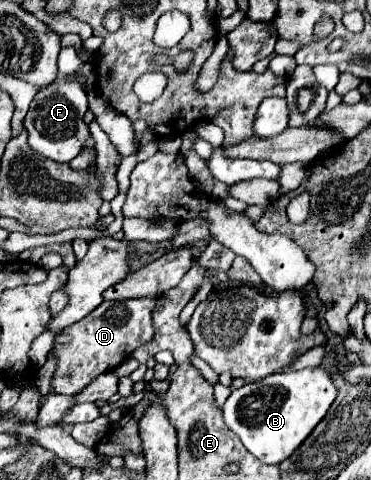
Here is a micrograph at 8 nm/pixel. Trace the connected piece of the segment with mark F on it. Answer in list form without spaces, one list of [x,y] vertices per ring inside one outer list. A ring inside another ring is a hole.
[[[57,78],[53,84],[39,90],[31,108],[25,116],[25,128],[29,132],[29,146],[53,160],[53,162],[71,162],[89,136],[89,128],[83,122],[83,114],[87,112],[87,94],[83,92],[79,82],[69,82],[65,78]]]

